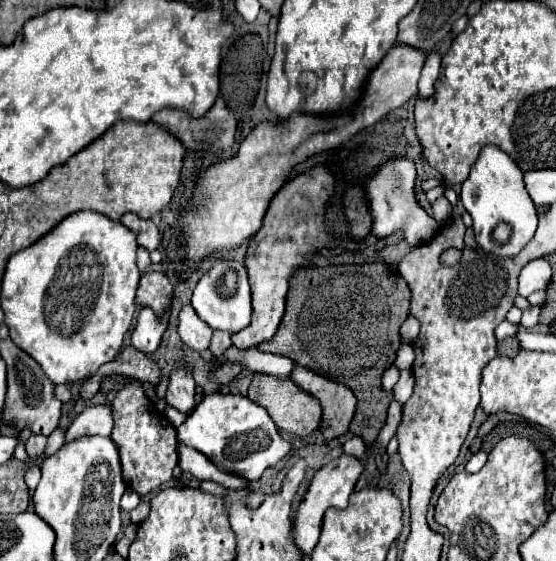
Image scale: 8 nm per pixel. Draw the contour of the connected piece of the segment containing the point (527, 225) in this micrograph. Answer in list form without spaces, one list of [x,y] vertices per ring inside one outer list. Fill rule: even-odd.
[[[488,146],[480,152],[480,158],[472,166],[468,180],[464,180],[464,184],[462,184],[460,202],[466,208],[466,212],[472,216],[476,242],[484,252],[496,254],[500,258],[514,258],[530,242],[530,238],[536,232],[536,222],[538,222],[536,206],[532,204],[532,200],[524,188],[522,172],[520,172],[520,168],[516,168],[514,160],[508,154],[500,152],[500,148],[496,148],[496,146]],[[498,224],[510,226],[510,238],[506,244],[498,244],[492,238],[492,232]]]

